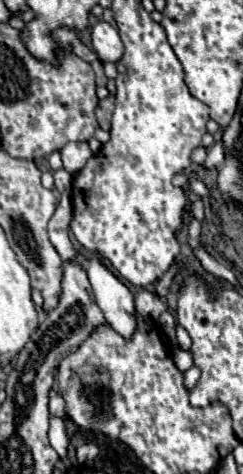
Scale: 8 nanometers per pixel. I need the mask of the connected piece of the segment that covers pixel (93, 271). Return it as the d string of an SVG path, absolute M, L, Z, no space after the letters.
M98 256L88 260L88 280L92 284L96 302L106 316L106 322L124 338L130 338L136 328L134 296L128 286L118 280Z

